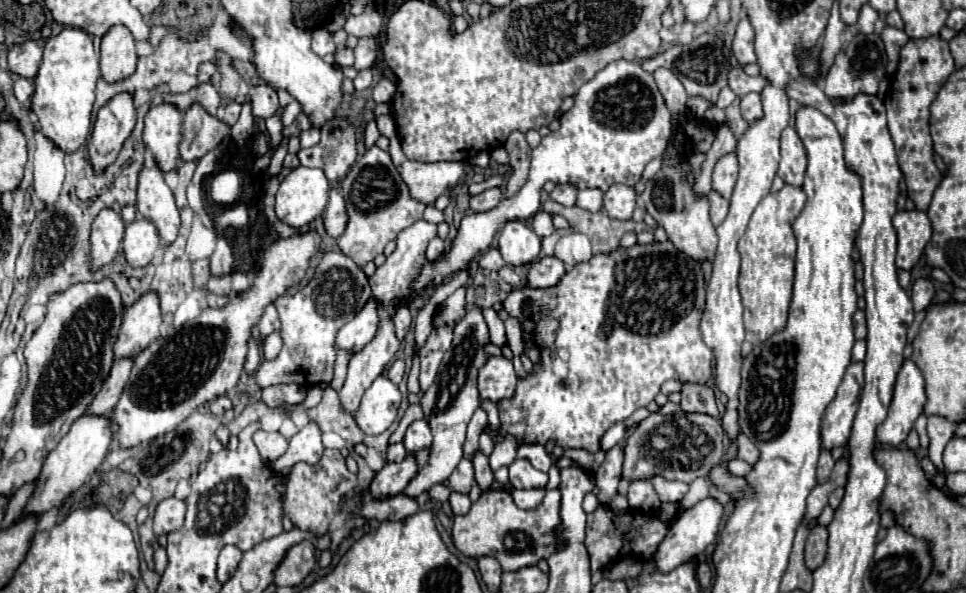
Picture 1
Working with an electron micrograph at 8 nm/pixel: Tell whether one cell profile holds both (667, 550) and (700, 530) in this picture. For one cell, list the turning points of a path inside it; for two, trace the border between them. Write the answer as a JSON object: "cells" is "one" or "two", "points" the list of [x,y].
{"cells":"one","points":[[680,531]]}

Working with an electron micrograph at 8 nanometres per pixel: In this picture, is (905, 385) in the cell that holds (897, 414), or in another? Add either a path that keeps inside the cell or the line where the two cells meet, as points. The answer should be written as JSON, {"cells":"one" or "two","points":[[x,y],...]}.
{"cells":"one","points":[[904,402]]}

